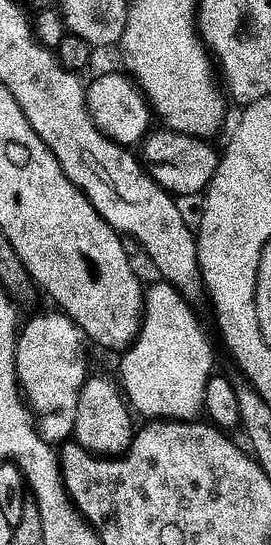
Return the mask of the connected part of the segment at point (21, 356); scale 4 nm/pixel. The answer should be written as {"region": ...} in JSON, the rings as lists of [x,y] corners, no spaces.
{"region":[[[61,311],[34,317],[17,337],[17,381],[27,405],[37,414],[39,434],[51,444],[69,441],[76,431],[78,399],[88,379],[82,342],[84,331],[72,318]]]}

